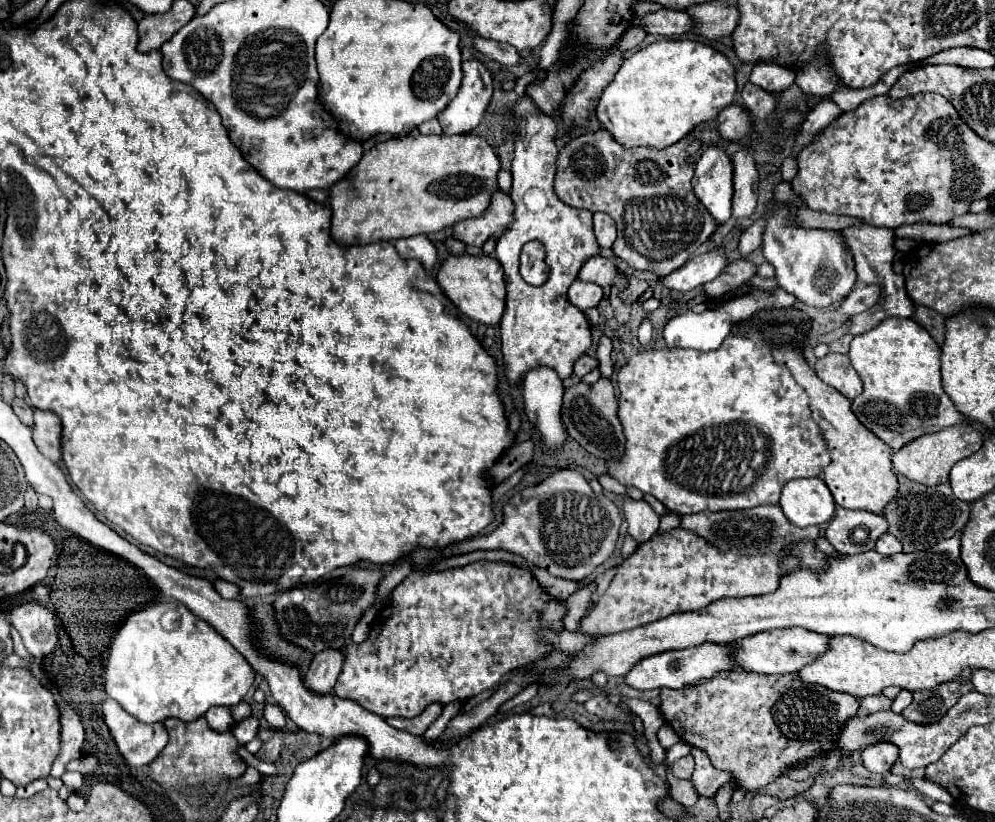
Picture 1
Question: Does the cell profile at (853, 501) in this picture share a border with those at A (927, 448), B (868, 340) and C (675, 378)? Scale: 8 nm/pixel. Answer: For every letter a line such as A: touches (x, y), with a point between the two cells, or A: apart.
A: touches (892, 464)
B: touches (869, 429)
C: touches (809, 406)

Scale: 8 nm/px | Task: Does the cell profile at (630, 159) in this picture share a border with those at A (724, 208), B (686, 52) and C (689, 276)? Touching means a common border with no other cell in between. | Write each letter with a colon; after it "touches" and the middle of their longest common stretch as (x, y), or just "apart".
A: touches (697, 197)
B: touches (640, 146)
C: touches (678, 268)

